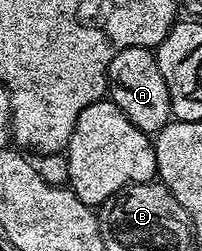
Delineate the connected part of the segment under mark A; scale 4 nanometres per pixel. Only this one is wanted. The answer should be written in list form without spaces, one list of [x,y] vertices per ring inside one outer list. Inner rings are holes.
[[[124,48],[111,58],[107,96],[139,130],[156,134],[171,122],[173,111],[167,82],[163,82],[156,55],[148,48]]]

